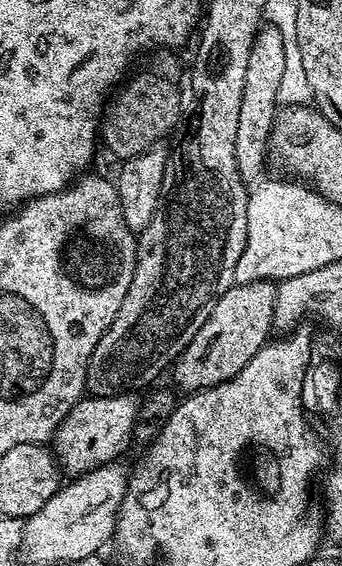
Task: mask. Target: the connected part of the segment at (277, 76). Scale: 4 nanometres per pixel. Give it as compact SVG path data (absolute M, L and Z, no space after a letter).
M265 26L255 36L250 51L248 69L245 72L245 87L242 91L240 117L237 124L236 157L238 172L244 183L251 184L263 175L265 160L270 149L272 126L278 109L281 79L285 74L284 38L273 26Z

